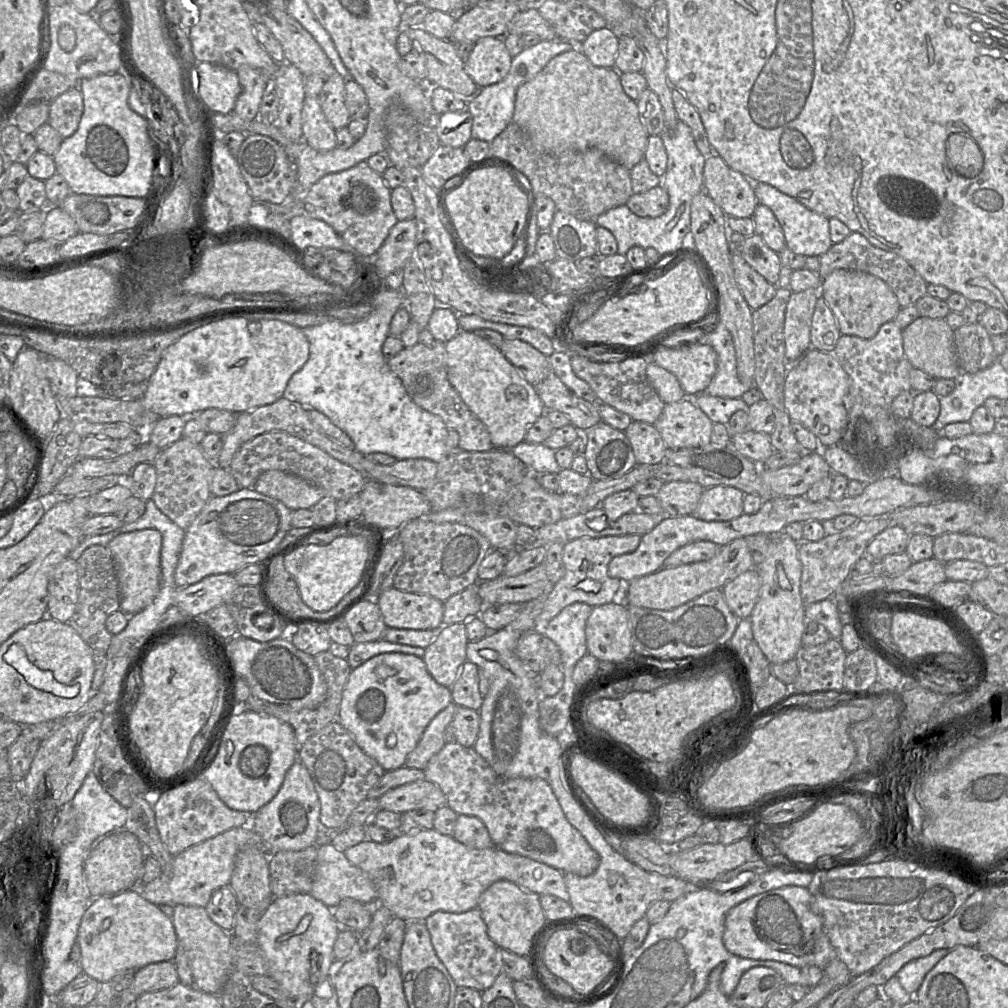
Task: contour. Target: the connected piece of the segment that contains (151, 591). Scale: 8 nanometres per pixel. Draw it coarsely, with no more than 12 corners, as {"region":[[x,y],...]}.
{"region":[[122,533],[107,545],[120,610],[133,615],[161,586],[161,533]]}

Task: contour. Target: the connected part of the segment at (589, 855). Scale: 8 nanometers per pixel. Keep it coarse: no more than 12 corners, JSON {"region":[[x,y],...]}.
{"region":[[446,743],[424,769],[495,847],[586,877],[598,853],[541,778]]}

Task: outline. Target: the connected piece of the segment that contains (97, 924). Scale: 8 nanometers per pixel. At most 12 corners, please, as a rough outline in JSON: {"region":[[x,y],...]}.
{"region":[[134,890],[92,896],[83,973],[173,961],[172,920]]}

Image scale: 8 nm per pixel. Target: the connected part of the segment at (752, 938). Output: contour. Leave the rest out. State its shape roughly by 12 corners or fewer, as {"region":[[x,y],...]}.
{"region":[[808,888],[731,908],[736,956],[824,969],[837,958]]}

